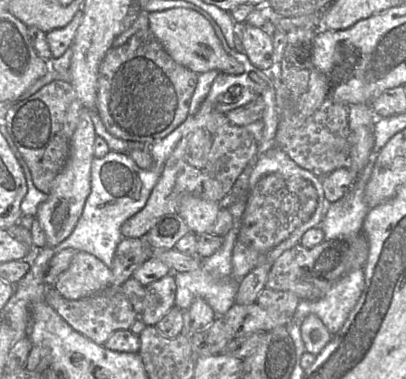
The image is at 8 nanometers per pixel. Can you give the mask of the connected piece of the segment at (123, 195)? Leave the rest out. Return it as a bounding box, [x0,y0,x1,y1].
[40,114,193,268]

